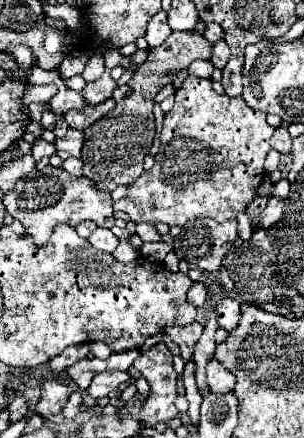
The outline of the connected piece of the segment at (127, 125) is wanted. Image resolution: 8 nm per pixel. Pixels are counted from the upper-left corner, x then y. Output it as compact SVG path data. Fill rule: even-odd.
M182 31L172 33L160 47L150 49L146 63L136 71L128 85L116 87L114 99L116 109L108 113L104 119L96 121L92 127L84 131L82 145L82 161L84 161L84 177L92 179L100 191L114 191L118 185L134 183L142 173L144 157L154 143L154 97L156 93L172 81L180 69L186 69L196 59L210 59L212 43L204 39L198 31Z

